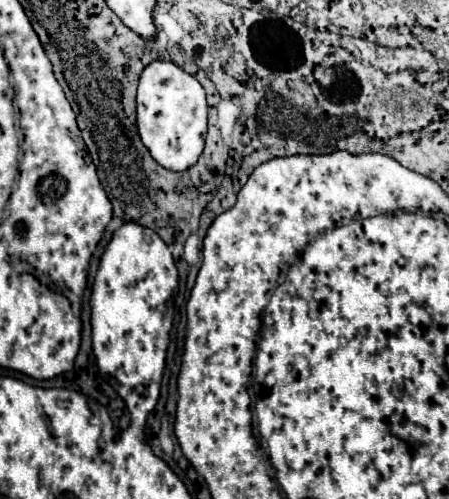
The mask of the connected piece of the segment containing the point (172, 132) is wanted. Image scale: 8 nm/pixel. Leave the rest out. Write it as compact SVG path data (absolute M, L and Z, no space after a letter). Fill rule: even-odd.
M171 61L149 63L137 89L137 129L153 159L171 169L185 171L197 163L207 135L207 101L201 83Z

